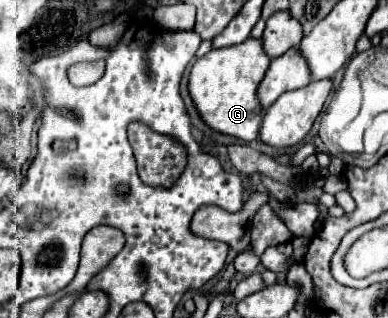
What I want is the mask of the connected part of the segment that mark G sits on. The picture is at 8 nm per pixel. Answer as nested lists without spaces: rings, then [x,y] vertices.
[[[248,38],[226,48],[212,48],[208,54],[198,58],[188,76],[188,92],[204,124],[242,142],[256,140],[258,124],[264,116],[264,108],[256,98],[256,90],[268,66],[270,58],[266,58],[266,54],[262,52],[262,40],[256,38]]]

